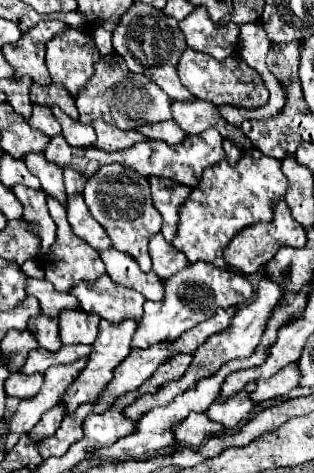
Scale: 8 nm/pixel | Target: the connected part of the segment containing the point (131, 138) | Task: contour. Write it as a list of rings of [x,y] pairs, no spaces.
[[[95,120],[93,128],[95,128],[95,134],[97,134],[97,140],[93,142],[93,146],[101,148],[101,150],[107,150],[107,152],[125,150],[125,148],[131,148],[137,142],[147,140],[137,130],[121,130],[121,128],[117,128],[113,124],[107,124],[107,122],[101,122],[101,120]]]

